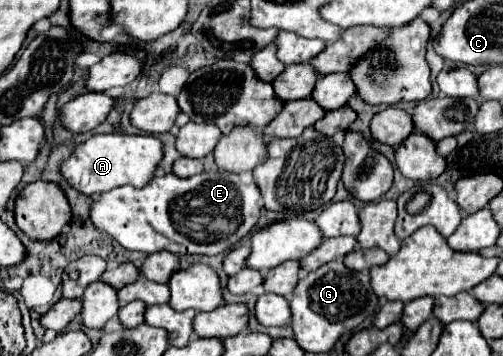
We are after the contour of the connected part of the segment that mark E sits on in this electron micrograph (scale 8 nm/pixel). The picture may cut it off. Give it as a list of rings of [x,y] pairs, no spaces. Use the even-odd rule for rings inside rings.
[[[223,169],[217,171],[203,171],[199,175],[193,175],[189,179],[181,179],[175,173],[169,173],[165,177],[153,177],[149,185],[135,189],[129,185],[117,187],[113,191],[107,191],[101,195],[99,201],[91,207],[91,221],[99,231],[109,233],[113,239],[117,239],[125,249],[131,251],[143,251],[143,253],[157,253],[157,251],[171,251],[177,255],[217,255],[223,251],[229,251],[237,245],[251,229],[253,225],[247,225],[247,217],[259,217],[261,211],[261,193],[257,183],[243,183],[237,173],[229,173]],[[203,215],[211,217],[213,227],[203,227]]]

